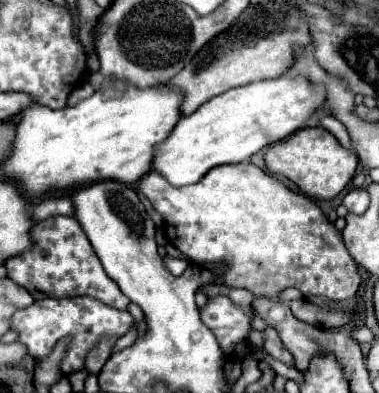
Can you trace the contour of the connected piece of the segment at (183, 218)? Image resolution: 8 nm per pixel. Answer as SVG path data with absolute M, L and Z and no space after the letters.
M246 162L246 166L242 164L216 166L200 182L180 188L170 186L156 172L148 172L138 182L140 190L142 182L144 196L166 220L168 240L196 264L202 266L224 264L226 266L224 272L214 272L214 276L222 278L224 286L244 288L252 292L256 298L268 300L280 300L280 294L286 288L300 290L304 298L322 296L336 302L356 296L362 276L358 272L358 264L346 250L342 236L334 228L334 224L324 216L324 212L318 208L314 200L310 200L306 194L290 190L284 182L262 172L258 166L252 166L250 162Z

